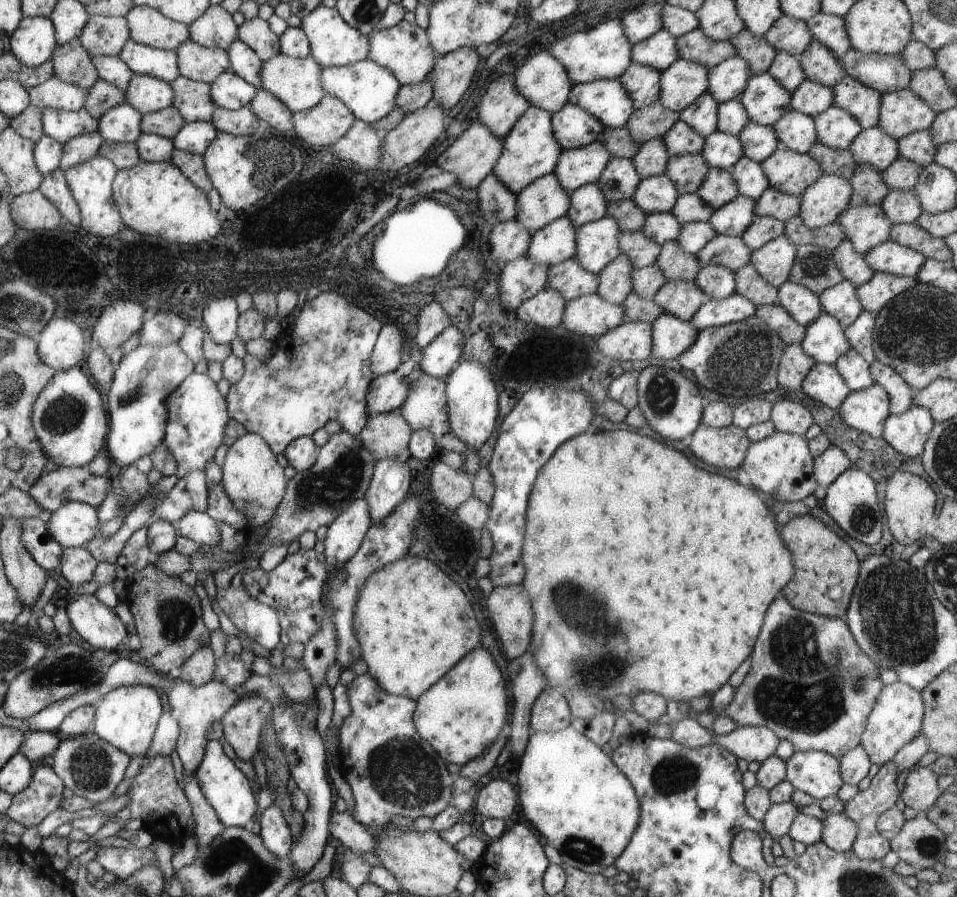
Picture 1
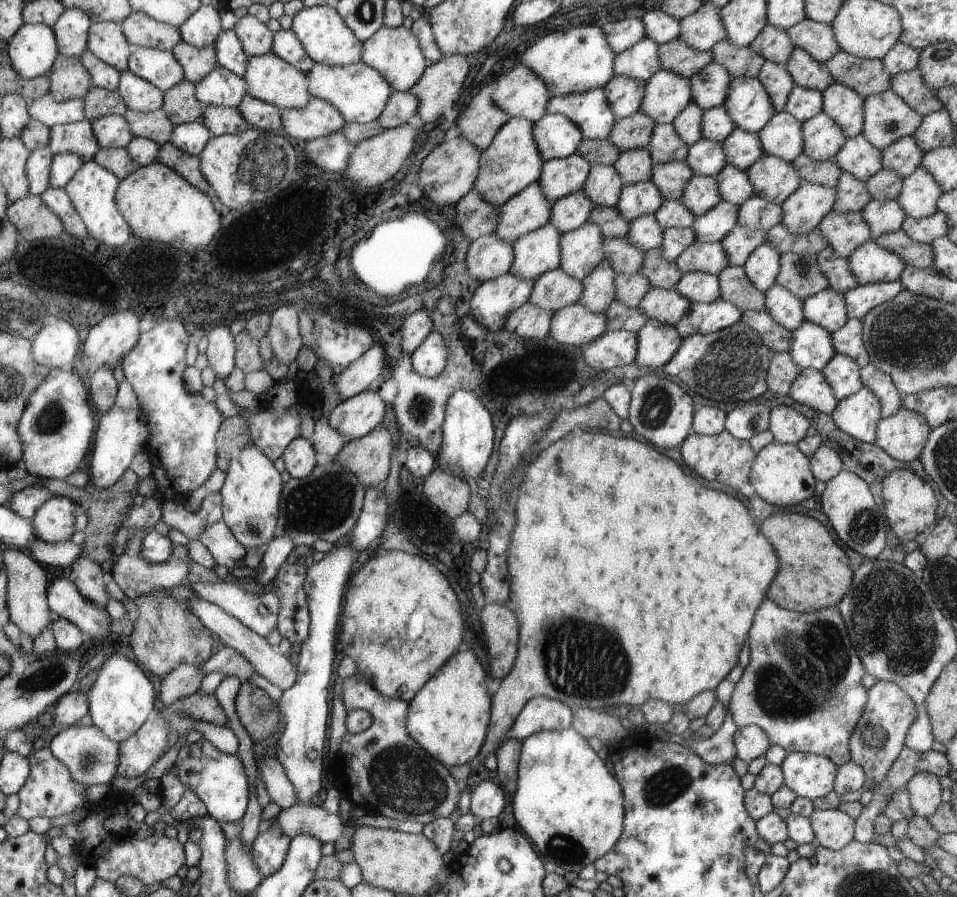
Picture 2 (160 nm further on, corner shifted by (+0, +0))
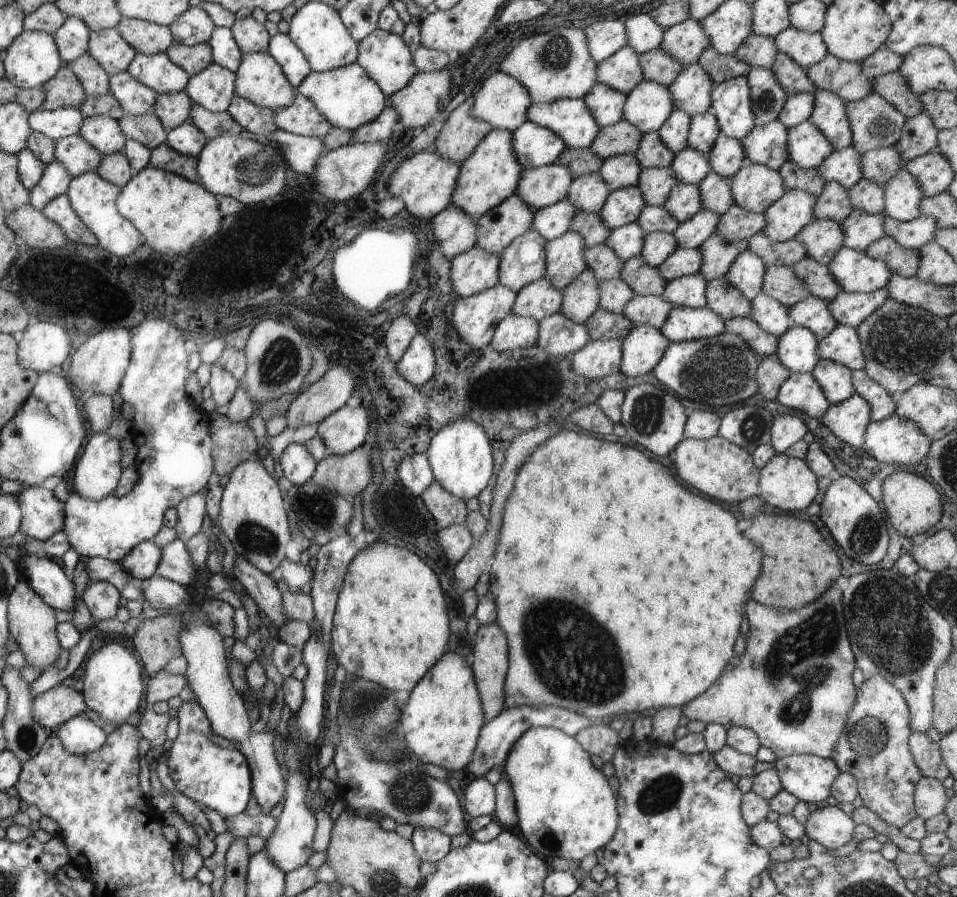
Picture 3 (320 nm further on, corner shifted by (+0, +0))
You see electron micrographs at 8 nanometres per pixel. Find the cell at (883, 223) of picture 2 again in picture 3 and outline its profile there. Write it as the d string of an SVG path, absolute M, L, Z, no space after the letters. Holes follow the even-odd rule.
M852 209L848 218L839 223L844 230L844 247L864 253L870 244L885 235L883 218Z

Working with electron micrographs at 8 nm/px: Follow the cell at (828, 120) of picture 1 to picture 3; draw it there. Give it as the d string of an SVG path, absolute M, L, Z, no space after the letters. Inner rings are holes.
M812 122L788 129L788 159L799 168L817 169L832 152L832 142Z

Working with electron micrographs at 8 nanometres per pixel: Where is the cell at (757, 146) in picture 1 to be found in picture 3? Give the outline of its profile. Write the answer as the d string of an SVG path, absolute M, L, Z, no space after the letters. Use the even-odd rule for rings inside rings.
M720 135L714 142L712 150L708 155L710 160L711 172L720 174L724 178L731 178L742 168L742 162L746 159L744 148L740 144L740 140Z

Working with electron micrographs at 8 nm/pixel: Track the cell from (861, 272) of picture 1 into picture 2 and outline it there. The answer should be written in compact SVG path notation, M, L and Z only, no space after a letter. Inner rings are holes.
M827 247L822 250L818 255L818 270L822 276L826 276L829 288L845 294L858 286L858 280L852 274L850 266L848 266L848 260L846 258L840 258L834 248Z

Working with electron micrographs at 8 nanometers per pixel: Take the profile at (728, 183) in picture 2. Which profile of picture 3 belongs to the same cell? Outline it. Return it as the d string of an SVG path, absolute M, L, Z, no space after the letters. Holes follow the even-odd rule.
M711 172L697 186L701 188L702 209L722 217L735 205L730 190L730 179Z

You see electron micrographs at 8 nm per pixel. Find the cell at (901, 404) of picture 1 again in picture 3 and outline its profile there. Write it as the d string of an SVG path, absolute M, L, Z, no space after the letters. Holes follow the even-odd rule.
M863 370L852 371L851 381L855 394L859 394L870 405L872 421L882 420L893 414L896 398L888 394L877 382L871 381Z

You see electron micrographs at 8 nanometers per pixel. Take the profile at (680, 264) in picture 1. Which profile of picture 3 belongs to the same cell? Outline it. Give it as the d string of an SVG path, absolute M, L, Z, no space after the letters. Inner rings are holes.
M641 255L624 261L620 273L620 278L626 280L630 288L634 288L636 295L661 296L668 284L668 280L662 278L660 270L656 266L648 266Z

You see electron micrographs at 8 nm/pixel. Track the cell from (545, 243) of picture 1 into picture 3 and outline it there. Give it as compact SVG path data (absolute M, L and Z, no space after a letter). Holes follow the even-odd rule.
M533 229L516 238L500 254L499 284L520 291L532 282L544 279L548 244L549 241Z

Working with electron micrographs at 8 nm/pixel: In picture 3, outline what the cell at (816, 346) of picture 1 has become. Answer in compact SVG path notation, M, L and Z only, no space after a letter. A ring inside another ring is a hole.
M793 326L779 338L776 355L780 364L792 373L812 373L821 360L818 356L818 336L808 328Z

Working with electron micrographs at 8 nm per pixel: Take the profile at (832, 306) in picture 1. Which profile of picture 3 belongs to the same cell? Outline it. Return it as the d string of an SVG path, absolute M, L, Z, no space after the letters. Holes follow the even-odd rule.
M808 296L805 300L794 304L789 310L793 326L800 326L812 330L818 339L825 338L838 326L834 316L828 310L828 301L818 296Z

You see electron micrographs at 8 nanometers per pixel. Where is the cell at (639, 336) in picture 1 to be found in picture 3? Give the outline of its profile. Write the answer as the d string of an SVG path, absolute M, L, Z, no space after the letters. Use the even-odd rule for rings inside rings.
M622 339L594 340L570 356L571 366L580 376L589 380L599 380L621 371L624 352Z

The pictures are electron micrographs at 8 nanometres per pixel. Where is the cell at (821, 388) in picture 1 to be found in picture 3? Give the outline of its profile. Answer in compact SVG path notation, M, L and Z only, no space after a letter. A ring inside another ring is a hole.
M792 373L780 386L775 400L790 410L798 410L816 419L822 419L831 406L811 373Z

